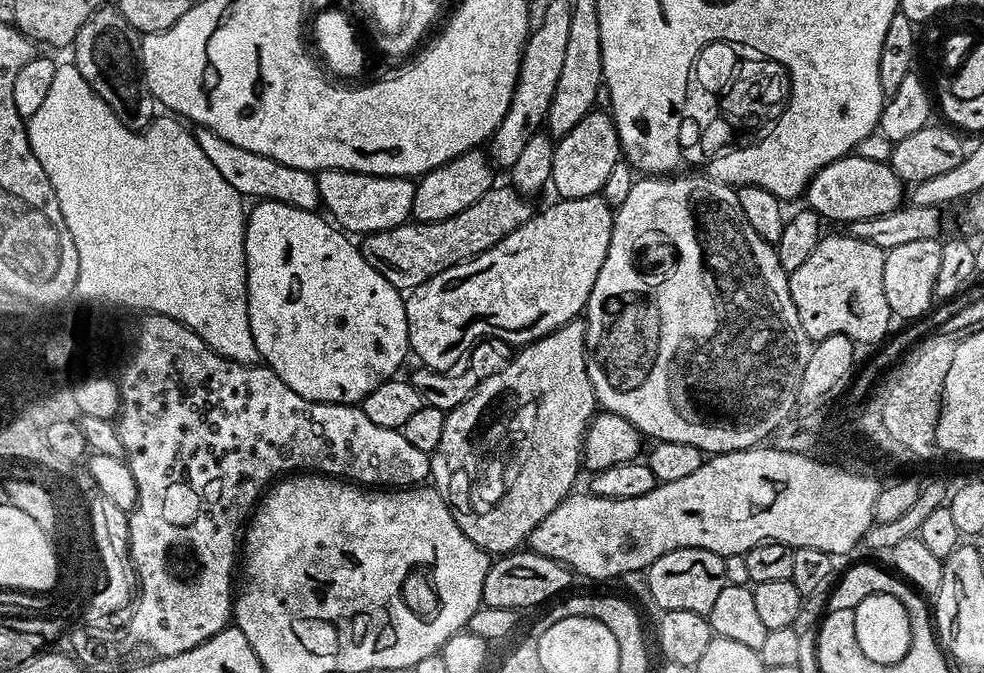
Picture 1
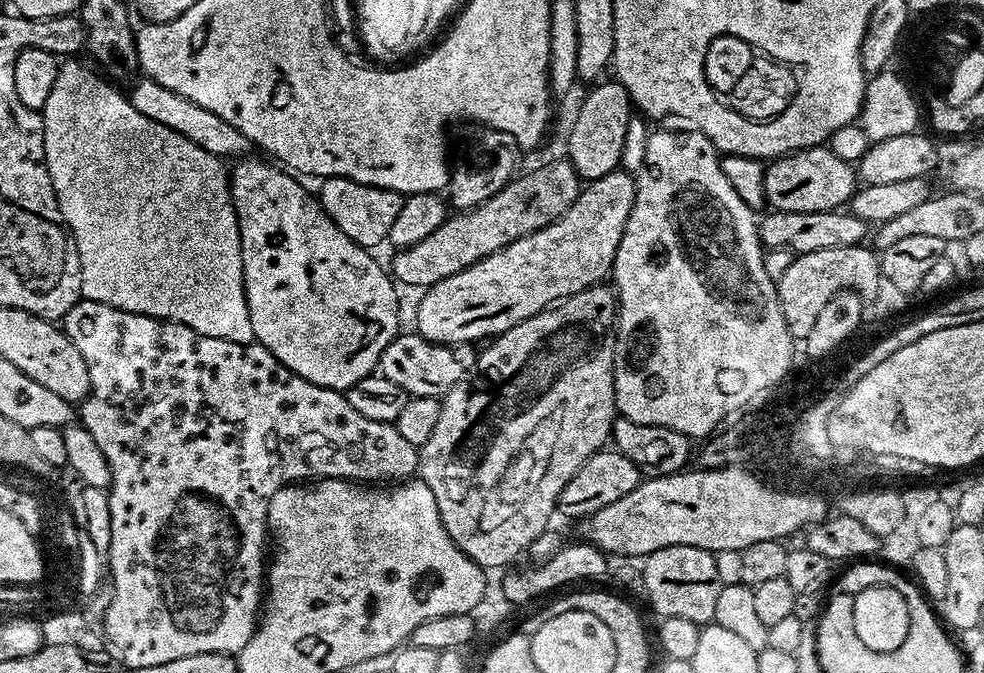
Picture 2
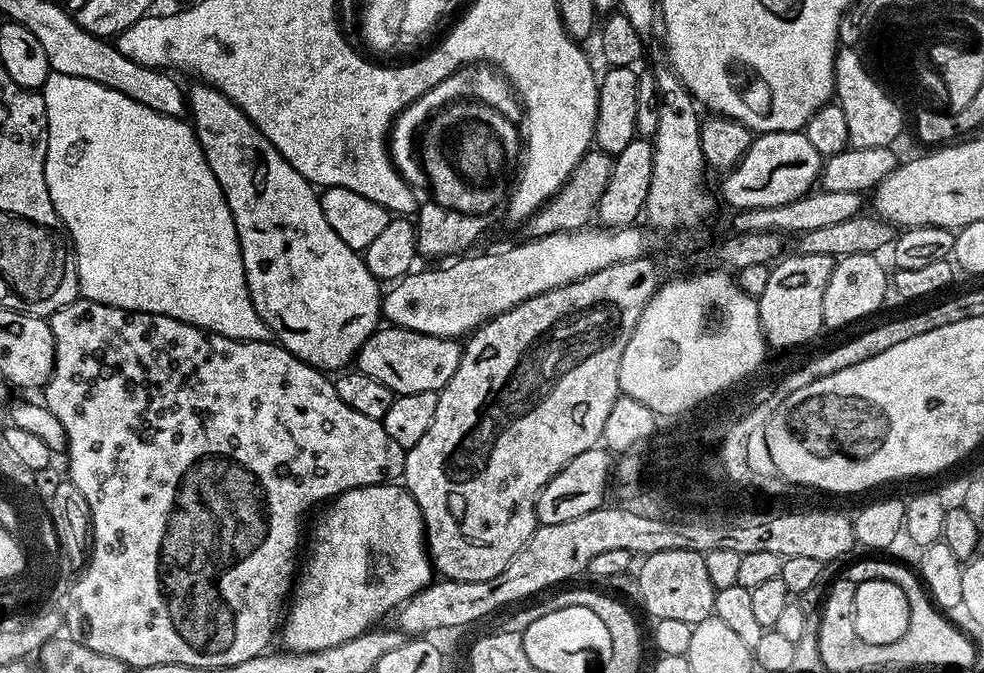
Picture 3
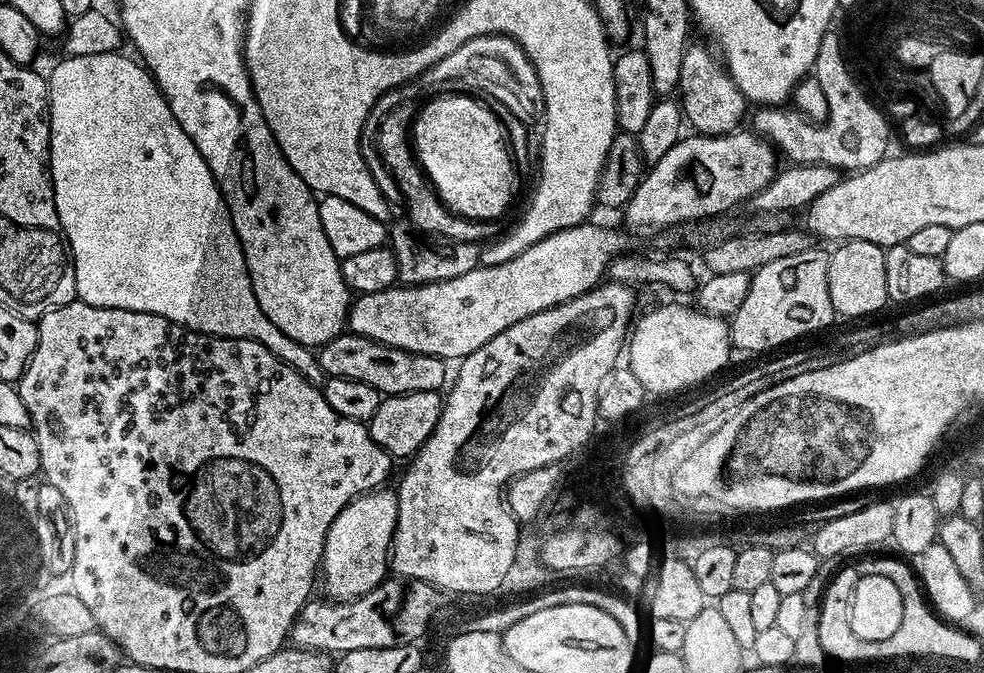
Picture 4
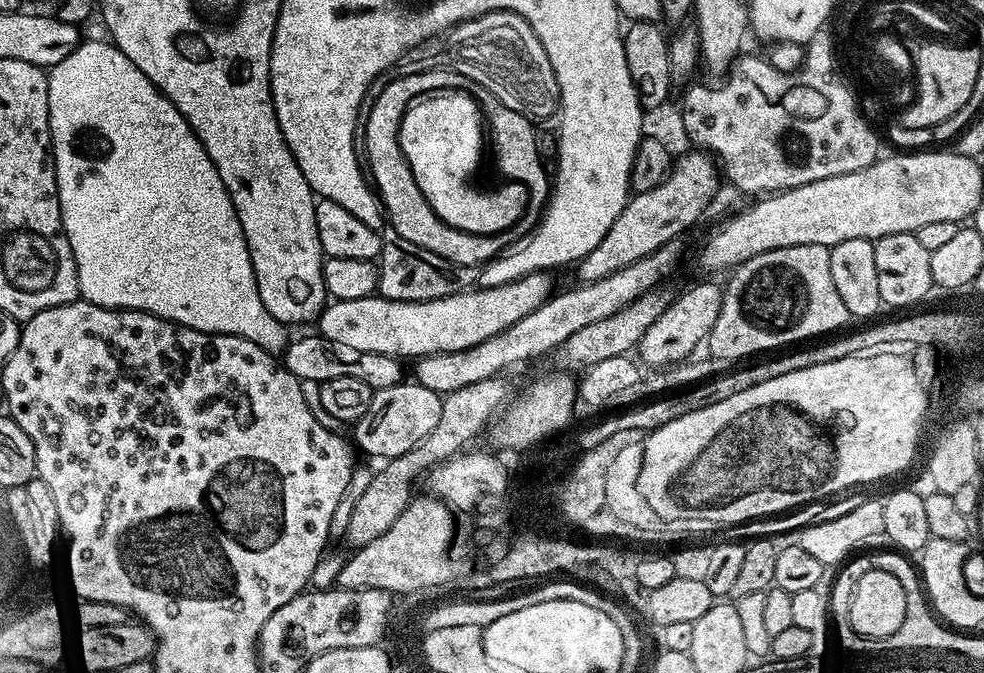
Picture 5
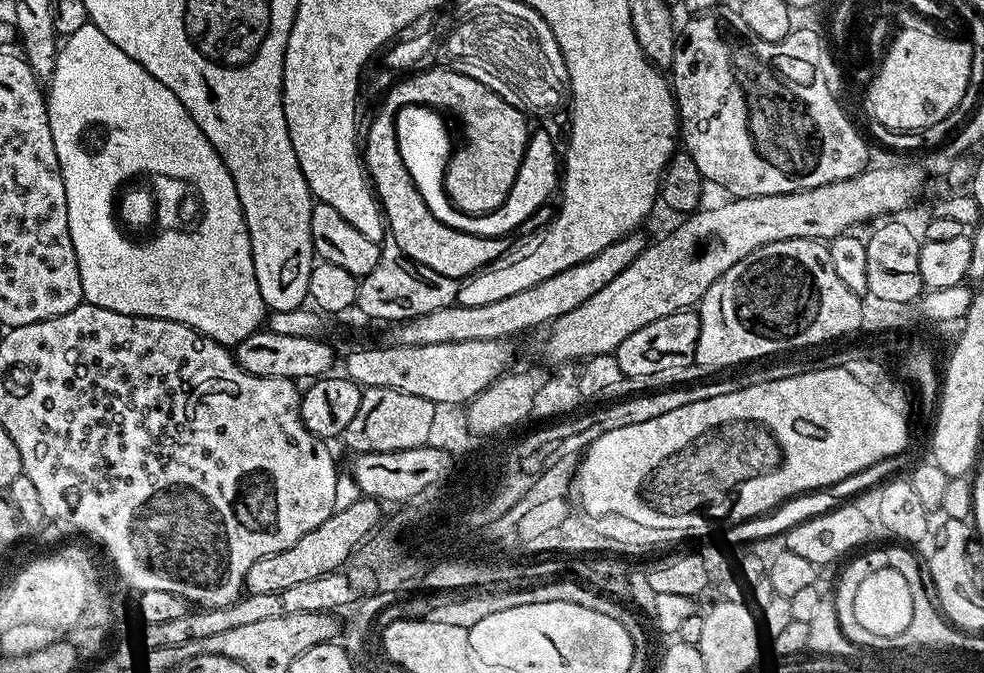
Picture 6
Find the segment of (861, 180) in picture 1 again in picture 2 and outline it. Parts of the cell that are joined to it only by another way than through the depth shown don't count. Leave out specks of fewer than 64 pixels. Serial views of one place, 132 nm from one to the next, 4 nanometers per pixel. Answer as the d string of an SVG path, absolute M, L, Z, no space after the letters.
M826 146L803 148L789 156L777 156L764 170L764 199L769 209L778 212L835 212L847 205L857 187L857 169L838 158L838 154L834 154Z

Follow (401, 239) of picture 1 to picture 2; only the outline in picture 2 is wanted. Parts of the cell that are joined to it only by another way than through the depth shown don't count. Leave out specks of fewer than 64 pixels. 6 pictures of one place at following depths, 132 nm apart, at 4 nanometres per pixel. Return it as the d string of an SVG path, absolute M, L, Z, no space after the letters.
M566 158L552 160L533 172L517 175L494 198L486 198L477 208L457 211L449 215L438 230L426 234L422 242L409 248L399 249L390 264L390 272L401 285L409 284L412 288L427 290L433 288L442 278L458 274L474 266L482 258L510 246L526 234L534 234L550 222L562 218L578 198L582 181Z

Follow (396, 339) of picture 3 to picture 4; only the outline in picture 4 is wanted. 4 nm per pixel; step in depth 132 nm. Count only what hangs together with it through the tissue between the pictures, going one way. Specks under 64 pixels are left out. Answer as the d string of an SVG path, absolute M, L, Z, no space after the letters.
M355 334L336 336L330 342L323 344L318 355L320 355L320 368L325 372L323 374L325 377L354 378L358 382L374 386L384 396L397 396L407 392L440 392L450 376L449 365L439 356L407 352Z

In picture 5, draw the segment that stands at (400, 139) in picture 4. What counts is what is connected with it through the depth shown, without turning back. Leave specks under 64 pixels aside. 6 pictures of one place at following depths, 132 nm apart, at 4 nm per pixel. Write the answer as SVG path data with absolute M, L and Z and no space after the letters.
M412 92L377 100L374 105L376 128L368 128L365 132L363 129L362 132L362 156L366 161L366 172L374 185L387 223L394 230L398 230L398 234L402 234L406 242L414 242L414 246L422 246L422 250L430 250L430 254L438 254L438 258L446 258L450 262L471 268L483 266L511 246L513 233L468 233L448 225L431 208L430 202L418 188L399 144L400 120L413 100Z

